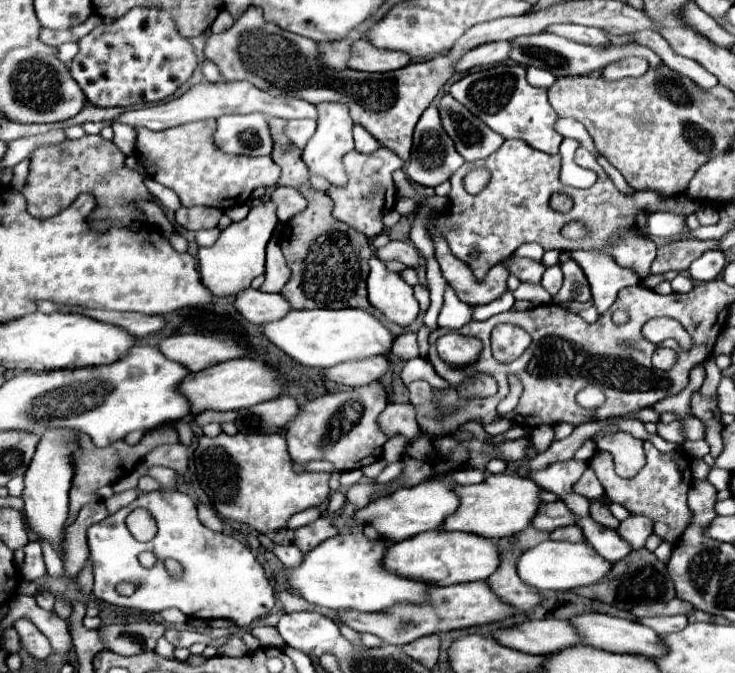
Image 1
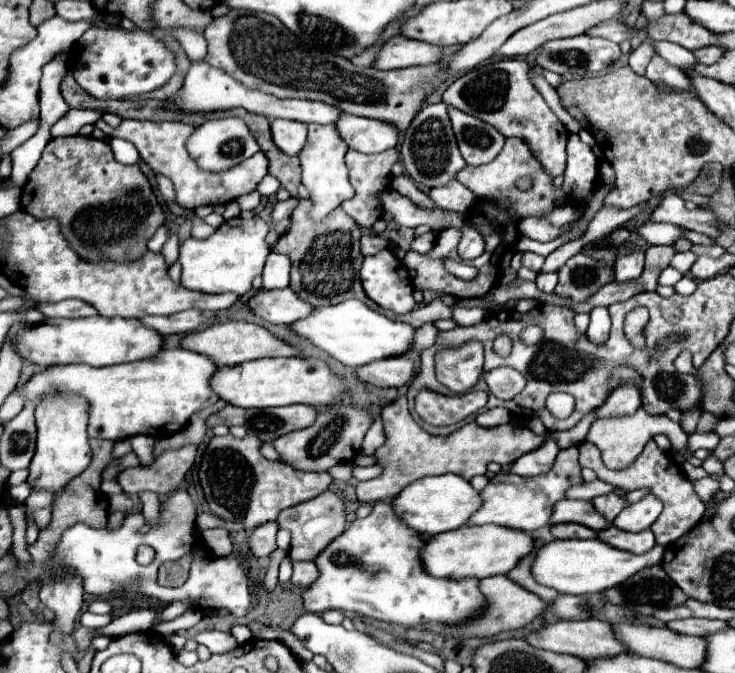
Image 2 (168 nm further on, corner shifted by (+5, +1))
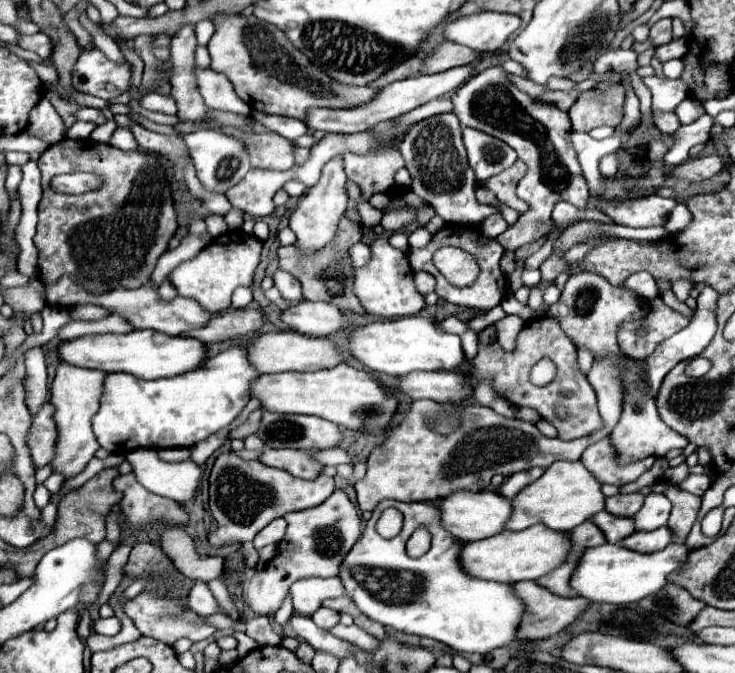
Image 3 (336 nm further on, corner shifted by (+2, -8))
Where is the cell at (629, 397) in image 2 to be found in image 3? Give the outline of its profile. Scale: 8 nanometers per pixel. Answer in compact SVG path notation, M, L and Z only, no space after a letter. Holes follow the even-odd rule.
M704 287L702 293L698 295L698 307L696 307L696 315L690 319L690 323L676 335L672 335L670 339L662 341L656 351L646 359L646 373L644 373L644 381L648 383L648 391L654 395L662 383L662 379L666 377L666 373L680 363L682 359L690 359L690 357L698 357L702 353L702 349L706 349L706 345L710 345L712 337L716 335L716 301L718 301L718 293L712 287Z

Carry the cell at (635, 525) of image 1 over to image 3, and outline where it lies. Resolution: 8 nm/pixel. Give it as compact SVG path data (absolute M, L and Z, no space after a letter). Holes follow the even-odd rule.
M648 493L642 509L634 515L636 531L652 531L666 525L670 509L672 505L668 497L664 497L662 493Z

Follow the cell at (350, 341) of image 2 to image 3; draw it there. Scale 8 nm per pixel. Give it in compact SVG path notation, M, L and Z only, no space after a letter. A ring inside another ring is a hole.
M400 317L396 321L376 321L358 327L350 339L346 353L356 357L364 367L376 373L402 377L412 371L452 371L464 361L460 337L442 331L434 319L428 317Z

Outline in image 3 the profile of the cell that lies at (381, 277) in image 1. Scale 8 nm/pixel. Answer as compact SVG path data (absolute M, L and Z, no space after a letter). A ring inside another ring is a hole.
M378 237L370 243L372 249L372 261L368 261L364 267L354 271L354 293L360 299L360 305L378 317L386 319L396 319L396 317L406 317L406 315L416 315L420 313L426 303L424 295L416 291L414 285L414 273L408 265L408 257L404 251L392 247L386 237Z

